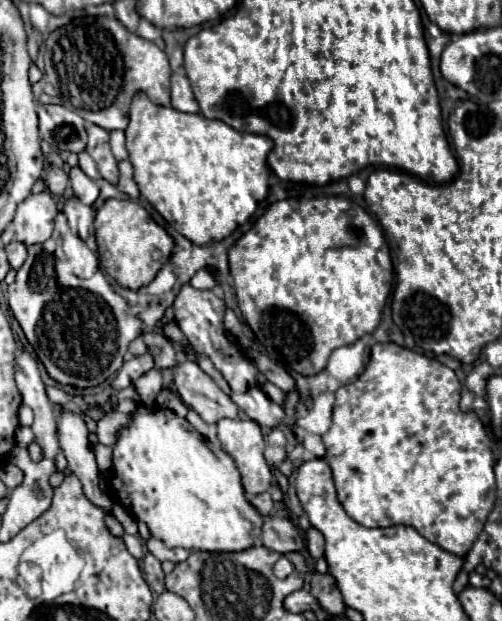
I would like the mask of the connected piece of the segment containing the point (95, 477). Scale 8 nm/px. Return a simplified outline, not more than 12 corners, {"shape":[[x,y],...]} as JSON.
{"shape":[[60,412],[58,442],[86,496],[104,510],[112,498],[98,488],[100,474],[90,430],[80,414]]}

